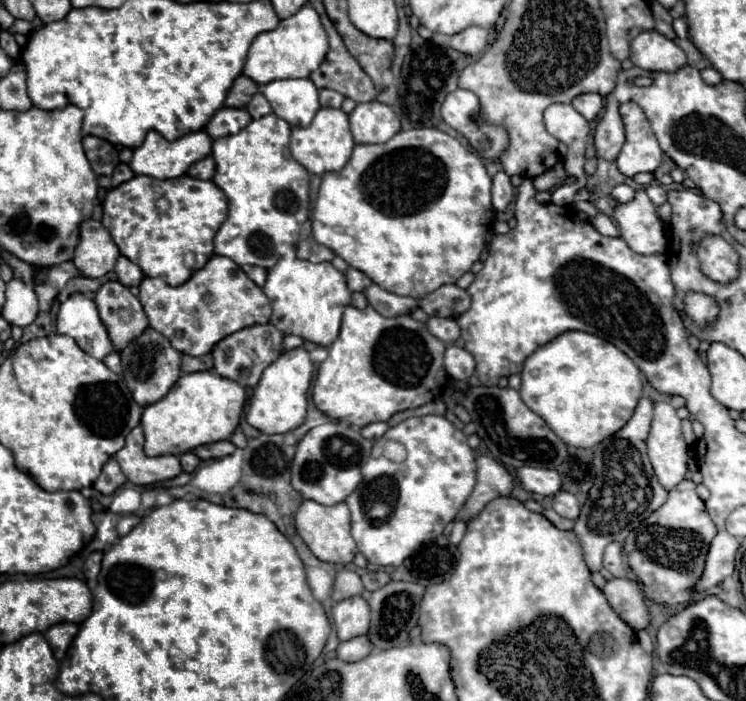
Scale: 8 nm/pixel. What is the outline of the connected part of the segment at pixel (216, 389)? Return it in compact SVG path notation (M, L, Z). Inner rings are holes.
M211 371L183 373L171 391L157 403L145 407L141 427L145 431L145 455L183 455L201 445L225 441L237 429L245 405L245 389Z

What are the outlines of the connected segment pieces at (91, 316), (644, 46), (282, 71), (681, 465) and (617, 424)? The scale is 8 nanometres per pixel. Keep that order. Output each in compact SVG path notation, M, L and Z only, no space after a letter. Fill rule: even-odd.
M83 293L71 295L61 305L57 315L57 333L73 337L77 345L95 359L103 359L113 351L95 301Z
M641 31L631 41L633 65L647 71L677 71L687 63L685 53L659 31Z
M303 5L295 15L283 19L277 29L265 31L255 37L249 47L249 57L243 73L249 75L259 87L277 79L303 79L309 77L325 59L327 53L327 33L321 27L319 15L313 7Z
M655 403L647 455L659 483L671 491L687 473L687 443L681 433L681 419L669 403Z
M565 331L551 343L539 347L531 357L527 357L521 381L519 393L525 405L541 415L551 431L571 447L593 447L615 435L631 419L643 391L643 373L637 365L613 343L585 331Z

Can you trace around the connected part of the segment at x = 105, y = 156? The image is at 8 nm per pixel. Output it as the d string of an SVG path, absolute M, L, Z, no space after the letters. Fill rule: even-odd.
M85 137L83 139L83 147L85 147L85 155L91 163L91 169L97 175L111 175L113 169L119 163L119 155L117 149L99 137Z

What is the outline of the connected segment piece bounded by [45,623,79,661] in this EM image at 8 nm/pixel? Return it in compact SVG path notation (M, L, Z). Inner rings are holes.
M59 623L59 625L53 625L49 631L45 631L45 639L49 641L51 645L51 651L53 655L61 661L73 641L73 635L77 635L79 627L75 623Z

